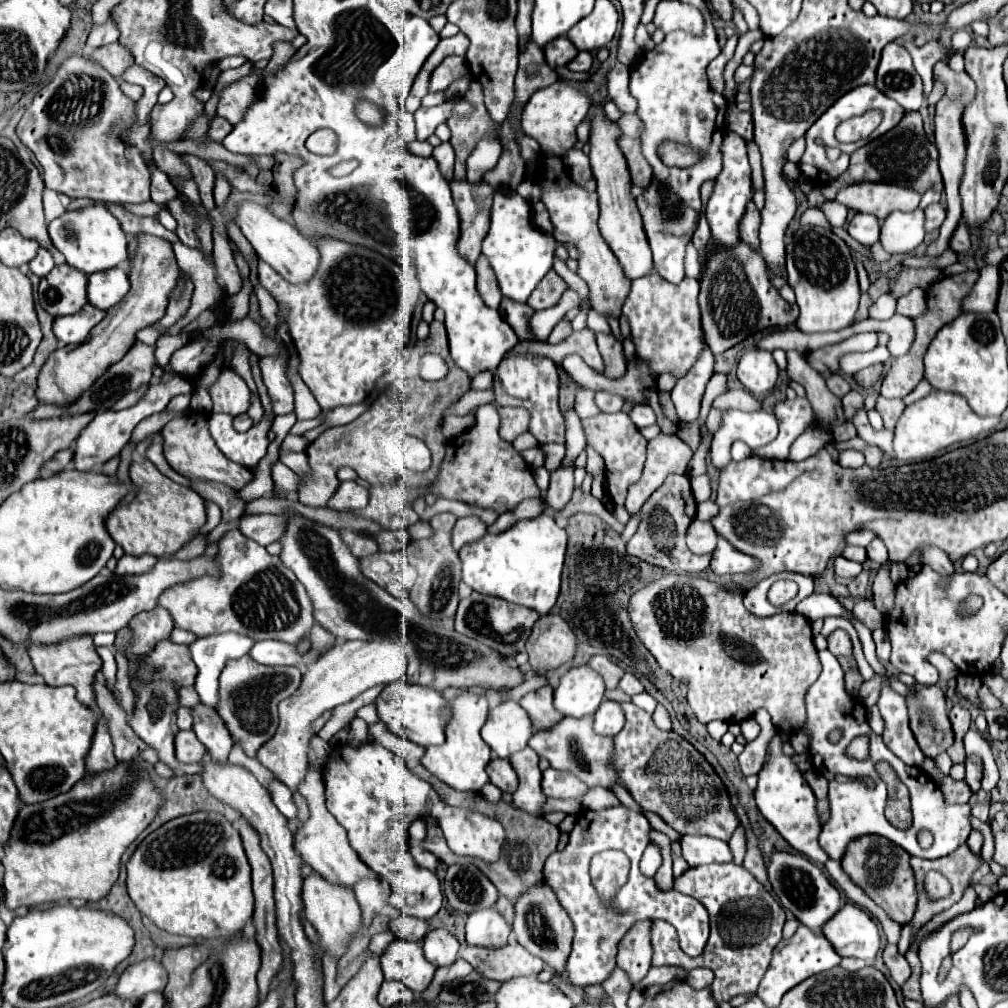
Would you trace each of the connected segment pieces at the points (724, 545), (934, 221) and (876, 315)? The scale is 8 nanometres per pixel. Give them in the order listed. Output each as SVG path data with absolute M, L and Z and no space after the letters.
M718 536L718 546L712 554L712 564L710 568L714 570L716 576L722 574L738 574L738 572L752 572L758 570L762 562L758 558L750 558L748 554L732 548L722 536Z
M930 204L926 210L924 210L924 214L926 214L926 222L924 222L924 228L926 228L926 232L934 232L934 230L938 230L940 226L942 226L942 222L944 222L944 218L946 218L946 208L944 208L944 204Z
M884 294L870 306L870 314L868 316L874 318L874 320L888 320L894 314L894 306L896 306L894 298L890 298L890 294Z

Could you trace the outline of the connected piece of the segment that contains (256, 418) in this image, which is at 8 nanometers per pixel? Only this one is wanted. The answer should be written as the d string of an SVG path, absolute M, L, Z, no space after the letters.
M251 393L250 407L247 414L252 418L254 424L258 424L264 415L264 410L258 394Z

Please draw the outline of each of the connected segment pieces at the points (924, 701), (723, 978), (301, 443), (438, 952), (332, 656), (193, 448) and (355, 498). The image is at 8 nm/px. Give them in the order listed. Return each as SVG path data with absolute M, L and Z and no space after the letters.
M890 676L890 686L902 694L908 700L908 712L910 712L910 728L914 732L914 738L918 742L918 746L922 748L924 756L928 758L936 758L940 752L946 752L952 742L954 742L954 732L952 732L952 724L948 720L948 710L946 710L946 696L942 692L942 688L938 684L934 686L918 686L916 692L912 694L908 690L906 684L902 684L896 676Z
M714 864L714 866L698 866L698 868L688 868L678 880L674 880L674 890L682 894L690 894L696 898L710 914L710 938L704 948L704 952L698 958L686 956L680 946L676 934L672 934L672 926L664 920L654 920L652 924L652 966L678 966L684 970L694 970L694 968L710 968L714 972L714 986L712 986L712 998L720 1006L722 1002L730 1002L734 996L744 994L744 992L756 992L762 976L766 974L770 966L770 952L782 938L782 926L786 920L786 914L782 906L776 902L776 898L764 890L764 886L742 866L736 864Z
M286 436L284 442L280 444L280 450L284 452L306 452L306 446L310 442L306 438L294 438L294 436Z
M444 928L432 930L422 940L424 956L434 966L450 966L458 958L458 940Z
M350 640L336 642L318 662L314 662L304 678L300 688L280 702L280 726L272 740L268 740L260 752L258 762L264 764L274 776L284 782L290 790L296 790L302 782L308 768L308 742L310 742L310 724L326 710L334 710L340 704L350 702L354 696L372 688L376 684L390 684L406 674L406 654L398 640Z
M190 412L171 420L164 426L161 435L163 437L164 458L182 476L196 478L196 480L222 482L234 490L242 490L254 478L254 472L250 468L244 468L244 466L230 462L218 450L216 442L212 440L212 436L208 432L208 416L204 412L202 412L202 416L198 416L198 412Z
M342 482L334 496L328 500L328 508L332 510L348 510L348 508L364 508L368 504L368 488L358 486L356 482Z

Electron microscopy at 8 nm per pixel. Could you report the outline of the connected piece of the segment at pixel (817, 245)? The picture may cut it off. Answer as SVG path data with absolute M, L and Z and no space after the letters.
M818 226L800 228L786 246L786 270L788 284L792 286L800 308L800 318L796 322L798 330L812 334L842 330L852 324L858 310L860 288L852 252L840 236Z

